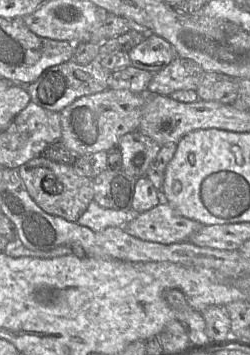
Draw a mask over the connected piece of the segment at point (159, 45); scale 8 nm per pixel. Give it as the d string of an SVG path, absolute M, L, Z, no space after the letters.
M147 33L147 37L128 54L134 67L151 73L157 73L177 57L175 48L153 33Z

